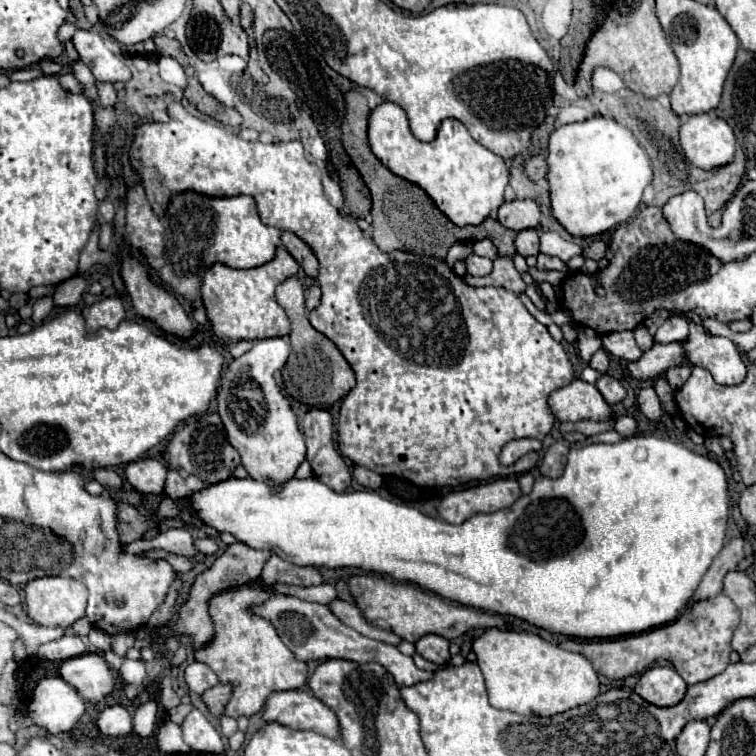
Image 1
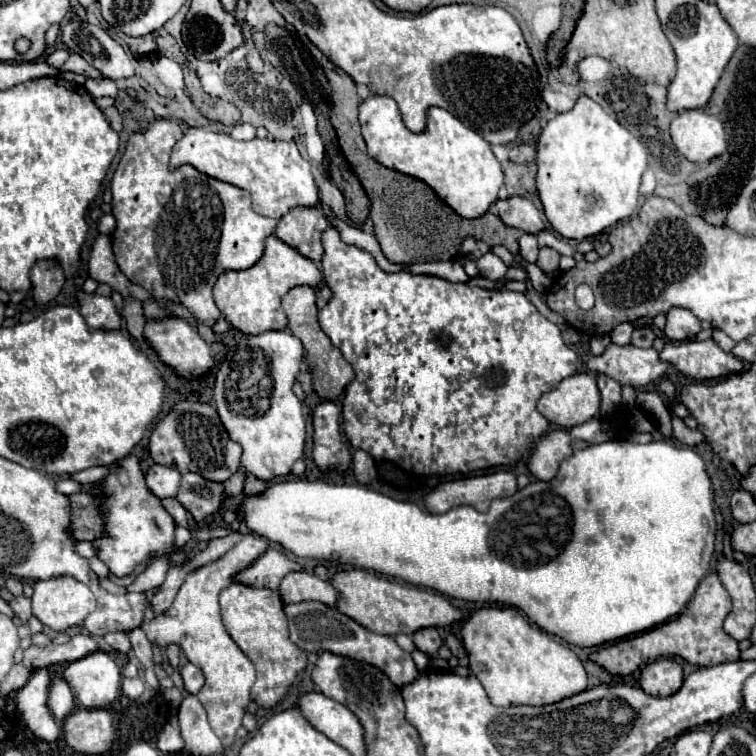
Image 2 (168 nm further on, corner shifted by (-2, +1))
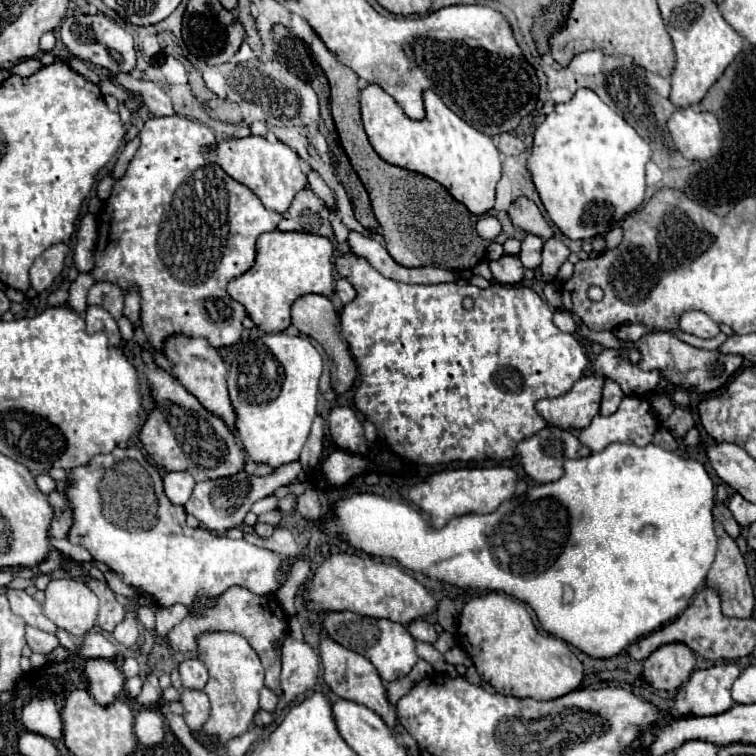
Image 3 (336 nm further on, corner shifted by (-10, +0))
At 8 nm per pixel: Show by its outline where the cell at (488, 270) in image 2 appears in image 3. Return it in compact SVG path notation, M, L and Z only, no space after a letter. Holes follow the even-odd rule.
M504 254L502 258L490 262L490 270L492 270L492 276L504 284L516 284L524 278L524 268L520 258L510 254Z

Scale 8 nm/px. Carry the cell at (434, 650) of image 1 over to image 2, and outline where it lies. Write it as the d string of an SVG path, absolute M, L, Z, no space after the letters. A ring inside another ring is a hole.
M434 627L416 631L416 633L412 635L412 639L414 639L416 649L420 649L422 653L426 653L426 655L430 655L430 657L434 657L436 651L442 647L442 639L440 639L440 635L438 635L438 631L436 631Z

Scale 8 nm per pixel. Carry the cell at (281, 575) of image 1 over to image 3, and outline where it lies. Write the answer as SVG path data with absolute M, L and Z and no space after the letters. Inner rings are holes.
M118 446L112 454L100 454L92 458L88 466L72 470L66 494L72 498L72 506L76 506L76 522L72 524L68 540L84 546L96 562L110 566L118 578L130 586L136 586L142 594L154 596L164 608L176 602L194 606L198 594L220 596L230 586L242 586L254 594L270 594L276 592L290 574L290 568L284 566L286 558L272 550L248 544L246 540L212 536L208 530L188 528L184 506L176 506L166 498L158 468L150 464L138 448Z

